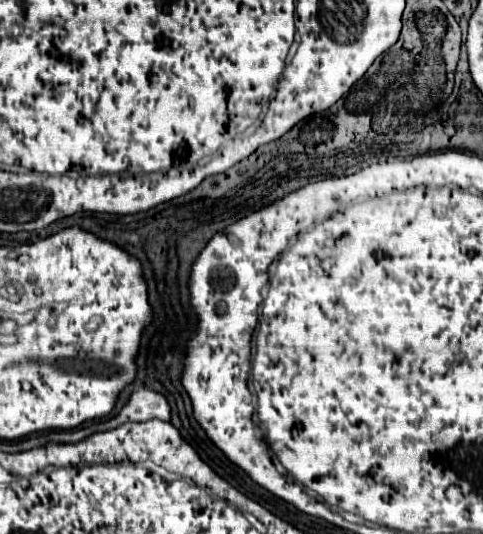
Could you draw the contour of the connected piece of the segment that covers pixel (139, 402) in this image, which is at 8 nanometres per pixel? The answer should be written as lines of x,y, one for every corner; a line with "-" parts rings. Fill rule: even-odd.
136,389
128,397
126,405
118,411
118,415
128,417
128,421
150,421
150,419
170,421
170,407
160,393

